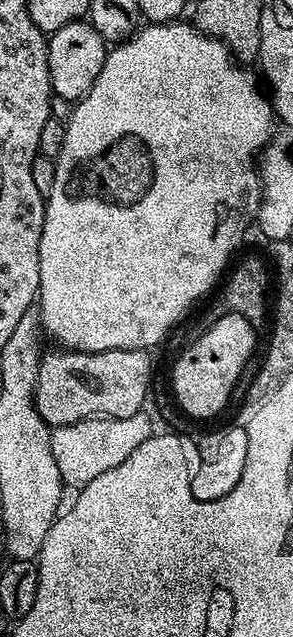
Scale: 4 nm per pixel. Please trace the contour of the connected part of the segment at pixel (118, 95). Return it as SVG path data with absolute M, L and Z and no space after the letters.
M186 20L143 25L107 53L104 68L100 68L100 76L96 76L96 84L78 99L71 118L65 122L64 148L60 148L54 159L52 192L45 195L46 215L40 236L40 288L36 306L40 311L41 329L45 333L47 330L58 341L55 343L59 347L84 352L149 351L150 346L165 340L166 333L193 308L194 302L219 285L224 271L231 265L234 249L241 244L246 229L255 221L258 203L262 201L256 159L276 126L274 107L260 85L259 75L255 71L254 74L250 68L235 61L225 42L203 34Z

